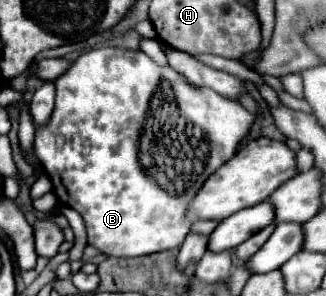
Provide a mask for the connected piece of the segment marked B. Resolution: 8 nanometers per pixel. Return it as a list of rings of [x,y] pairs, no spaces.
[[[98,48],[94,52],[82,54],[62,76],[56,78],[56,108],[52,112],[50,122],[44,128],[36,130],[34,152],[36,152],[38,160],[40,160],[40,164],[44,166],[48,178],[54,184],[56,198],[62,204],[74,208],[84,218],[84,226],[86,226],[86,232],[88,232],[88,244],[90,246],[98,248],[106,256],[144,256],[144,254],[154,254],[154,252],[162,252],[162,250],[168,250],[168,248],[178,248],[182,244],[182,240],[186,238],[186,234],[190,230],[190,224],[192,224],[186,218],[186,208],[188,208],[190,200],[194,198],[198,188],[204,184],[204,180],[218,166],[222,166],[226,160],[230,160],[236,154],[240,142],[244,140],[244,136],[248,136],[252,124],[254,124],[254,114],[250,114],[240,102],[228,100],[228,98],[224,98],[224,96],[220,96],[220,94],[216,94],[216,92],[212,92],[208,88],[194,88],[192,84],[186,82],[186,78],[182,74],[178,74],[172,68],[160,68],[154,60],[150,60],[140,50]]]

